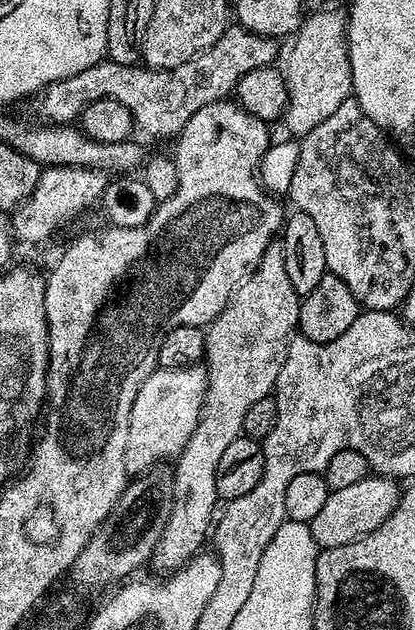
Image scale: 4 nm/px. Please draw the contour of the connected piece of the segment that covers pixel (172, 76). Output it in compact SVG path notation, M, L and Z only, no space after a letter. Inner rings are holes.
M244 28L228 30L213 42L213 46L209 46L209 50L173 70L158 73L154 77L156 80L119 80L121 65L104 58L89 66L89 70L81 70L81 74L53 82L38 93L39 112L43 115L40 117L52 124L71 124L82 117L85 106L98 100L116 100L121 102L121 106L129 106L140 129L174 137L183 129L185 122L201 110L201 106L230 97L239 85L239 79L249 74L249 70L272 67L279 56L279 48L275 44L278 43L272 37L253 34Z

